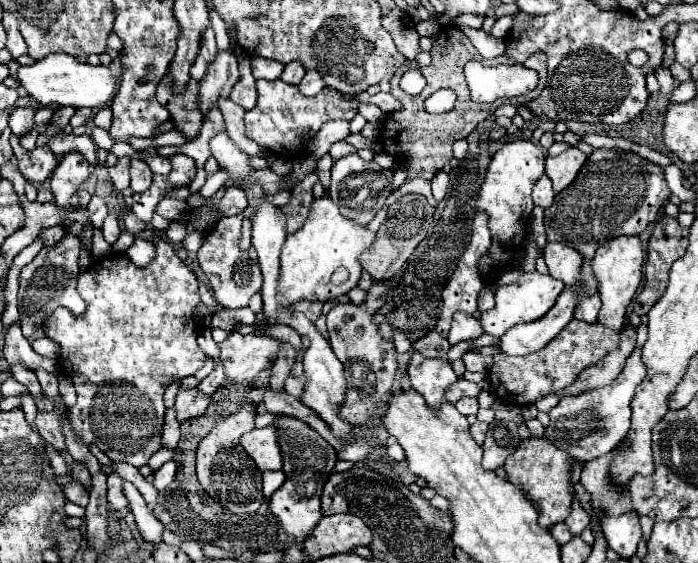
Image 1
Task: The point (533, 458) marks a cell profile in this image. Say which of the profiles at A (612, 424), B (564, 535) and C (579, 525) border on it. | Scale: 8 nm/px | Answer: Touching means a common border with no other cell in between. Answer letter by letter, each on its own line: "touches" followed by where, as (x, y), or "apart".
A: touches (559, 447)
B: touches (556, 524)
C: touches (570, 510)

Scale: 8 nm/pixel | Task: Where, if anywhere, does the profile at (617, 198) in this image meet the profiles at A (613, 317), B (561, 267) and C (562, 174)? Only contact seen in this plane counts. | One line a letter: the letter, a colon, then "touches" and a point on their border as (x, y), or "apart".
A: touches (613, 238)
B: touches (568, 246)
C: touches (575, 177)

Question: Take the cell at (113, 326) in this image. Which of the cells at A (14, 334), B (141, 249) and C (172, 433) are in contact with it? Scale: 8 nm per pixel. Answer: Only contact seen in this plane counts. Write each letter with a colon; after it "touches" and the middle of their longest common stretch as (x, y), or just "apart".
A: touches (58, 367)
B: touches (142, 265)
C: touches (162, 428)

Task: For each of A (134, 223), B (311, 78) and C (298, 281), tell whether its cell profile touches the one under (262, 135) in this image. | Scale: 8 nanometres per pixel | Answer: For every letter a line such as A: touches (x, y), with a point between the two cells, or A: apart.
A: apart
B: touches (306, 94)
C: apart

